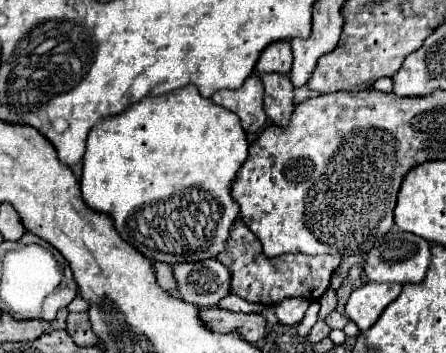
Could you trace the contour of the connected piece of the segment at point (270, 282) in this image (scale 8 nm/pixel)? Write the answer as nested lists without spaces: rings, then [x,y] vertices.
[[[236,218],[226,248],[216,256],[232,274],[230,292],[258,304],[280,304],[286,298],[306,298],[316,302],[330,286],[334,270],[340,266],[340,256],[306,256],[306,254],[284,254],[278,258],[268,258],[262,252],[260,240],[250,232],[250,228]]]

